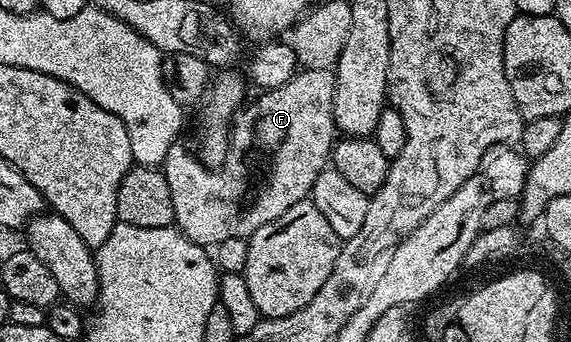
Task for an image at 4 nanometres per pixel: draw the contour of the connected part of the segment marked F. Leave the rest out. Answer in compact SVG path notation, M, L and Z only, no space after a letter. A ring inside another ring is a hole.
M299 70L298 74L292 77L292 81L271 91L262 91L259 96L259 99L251 98L233 116L226 157L220 167L222 179L206 179L207 166L201 158L194 156L193 159L186 155L181 142L174 143L172 149L168 149L164 170L168 189L172 192L174 226L204 248L212 249L220 241L228 241L232 237L249 240L250 236L256 233L256 229L260 229L260 225L276 221L280 213L288 213L292 205L303 202L309 196L316 177L320 177L320 173L327 170L331 162L336 142L336 77L333 70Z

